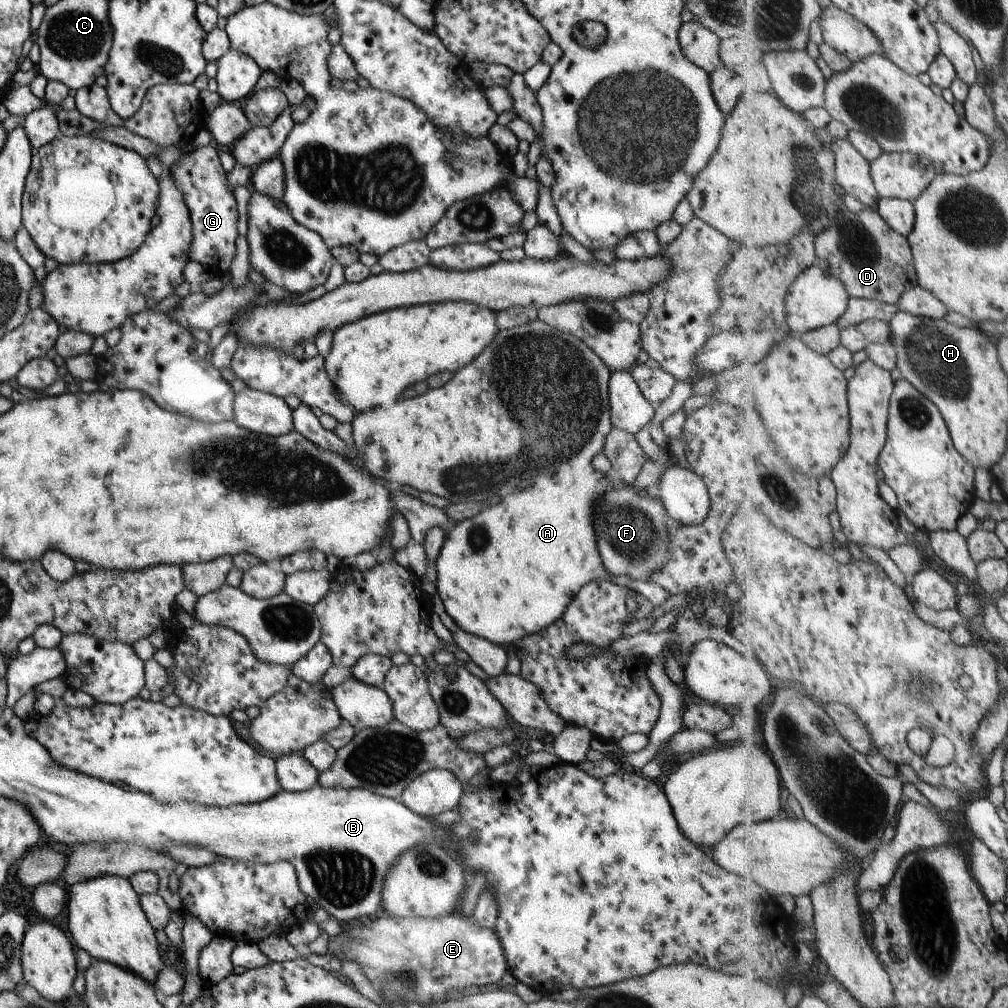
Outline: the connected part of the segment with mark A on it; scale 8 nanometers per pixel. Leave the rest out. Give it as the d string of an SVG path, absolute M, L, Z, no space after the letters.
M590 464L573 465L572 468L566 472L557 471L557 474L553 474L553 476L549 476L549 478L541 480L539 484L531 484L531 486L526 486L523 490L514 490L511 494L507 494L505 498L493 500L487 507L481 509L471 518L463 519L456 523L450 523L447 532L445 532L446 535L438 551L438 555L434 560L436 570L434 581L436 595L440 598L447 616L449 616L449 618L457 627L461 628L462 631L488 640L494 645L504 646L509 650L513 641L516 641L518 638L528 635L529 633L537 632L538 630L549 626L552 622L555 622L555 619L560 617L560 614L565 610L569 601L575 594L577 594L577 591L592 580L604 580L613 585L619 585L620 587L633 590L634 592L643 595L651 604L652 608L662 604L669 596L667 592L660 586L657 586L655 582L633 580L633 578L625 576L625 574L613 576L612 574L609 574L602 565L594 531L594 506L611 489L614 488L611 487L609 480L605 478L605 474L595 471Z

